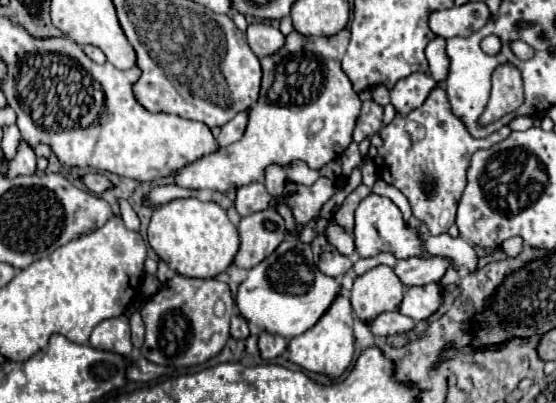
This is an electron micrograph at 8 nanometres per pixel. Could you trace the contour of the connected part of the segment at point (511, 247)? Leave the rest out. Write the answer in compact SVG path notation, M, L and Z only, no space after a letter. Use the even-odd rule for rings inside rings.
M510 238L502 244L502 250L510 256L510 258L516 258L520 252L522 252L522 240L520 238Z

